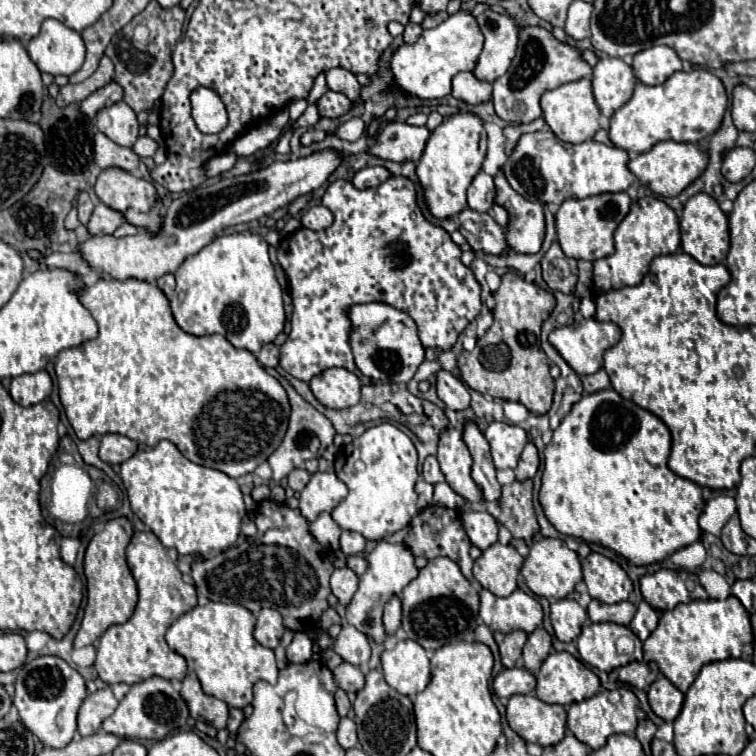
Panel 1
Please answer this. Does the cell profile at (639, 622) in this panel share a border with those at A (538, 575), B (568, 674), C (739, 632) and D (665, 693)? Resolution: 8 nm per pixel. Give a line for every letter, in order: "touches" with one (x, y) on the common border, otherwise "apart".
A: apart
B: apart
C: touches (655, 627)
D: apart

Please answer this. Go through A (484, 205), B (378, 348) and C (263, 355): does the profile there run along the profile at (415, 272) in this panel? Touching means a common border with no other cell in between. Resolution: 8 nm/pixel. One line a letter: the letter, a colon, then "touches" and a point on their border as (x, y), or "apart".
A: apart
B: touches (388, 305)
C: touches (279, 354)

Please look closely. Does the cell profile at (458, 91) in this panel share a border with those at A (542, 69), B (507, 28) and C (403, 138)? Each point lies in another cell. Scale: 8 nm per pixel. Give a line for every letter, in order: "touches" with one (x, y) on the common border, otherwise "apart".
A: touches (491, 91)
B: touches (480, 79)
C: apart

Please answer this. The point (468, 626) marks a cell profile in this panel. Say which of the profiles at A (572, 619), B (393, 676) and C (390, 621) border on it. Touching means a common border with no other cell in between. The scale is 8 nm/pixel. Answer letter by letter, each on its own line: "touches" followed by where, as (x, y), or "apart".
A: apart
B: touches (418, 643)
C: touches (401, 613)

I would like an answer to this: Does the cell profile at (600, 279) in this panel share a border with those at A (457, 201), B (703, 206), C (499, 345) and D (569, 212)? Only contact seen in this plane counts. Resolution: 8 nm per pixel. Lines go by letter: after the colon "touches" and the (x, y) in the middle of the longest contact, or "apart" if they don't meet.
A: apart
B: touches (680, 232)
C: apart
D: touches (613, 236)

